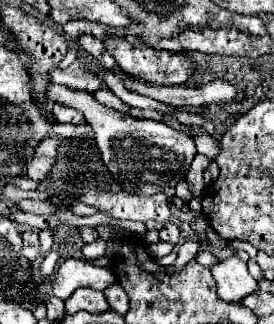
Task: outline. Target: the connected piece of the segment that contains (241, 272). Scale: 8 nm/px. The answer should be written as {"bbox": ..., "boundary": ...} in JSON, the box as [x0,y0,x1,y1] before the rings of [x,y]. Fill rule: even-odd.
{"bbox":[210,258,258,302],"boundary":[[[240,258],[220,260],[210,268],[212,278],[218,284],[218,296],[226,302],[240,302],[246,294],[258,290],[258,282],[250,276],[246,262]]]}

